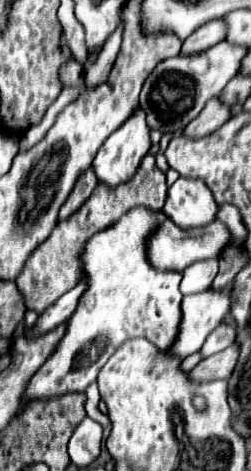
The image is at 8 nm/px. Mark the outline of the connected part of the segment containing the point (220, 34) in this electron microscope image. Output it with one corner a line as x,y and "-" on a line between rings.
212,20
204,26
200,26
196,32
192,32
184,44
182,44
182,54
198,54
204,52
212,46
216,46
216,42
224,40
224,20

